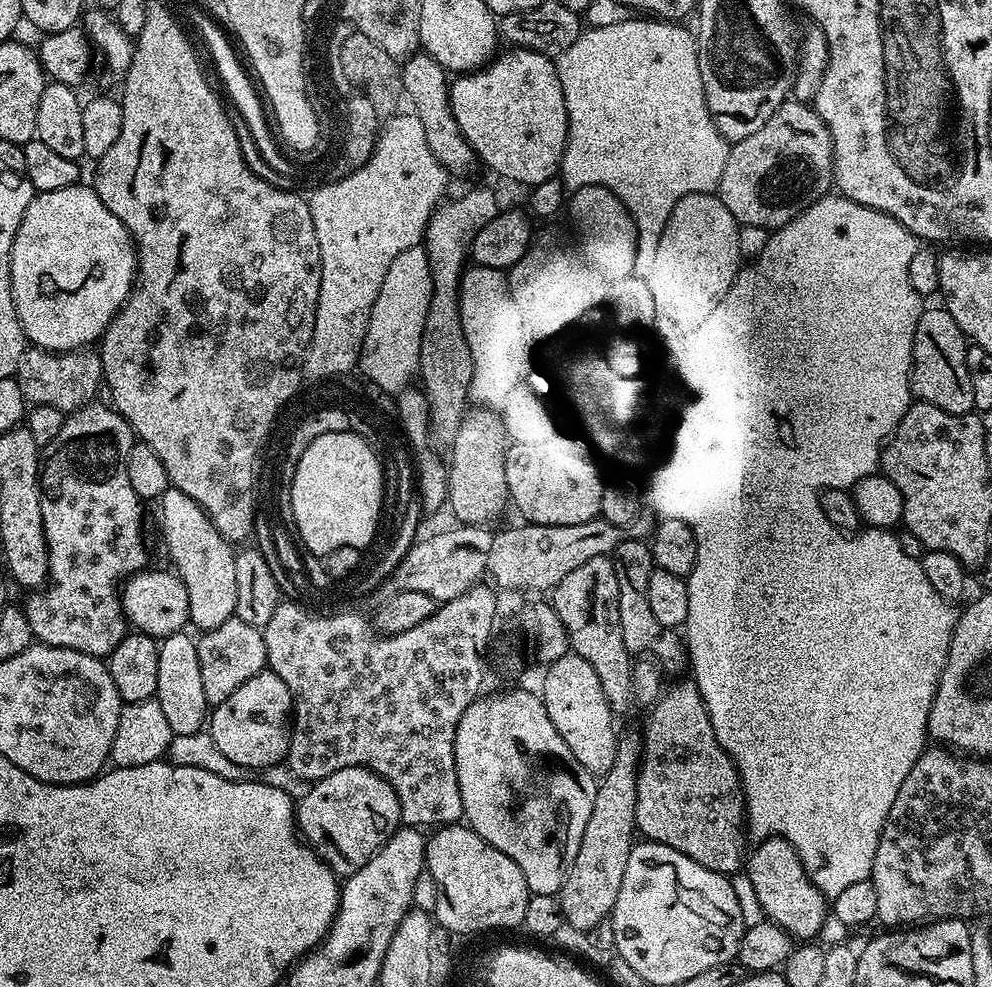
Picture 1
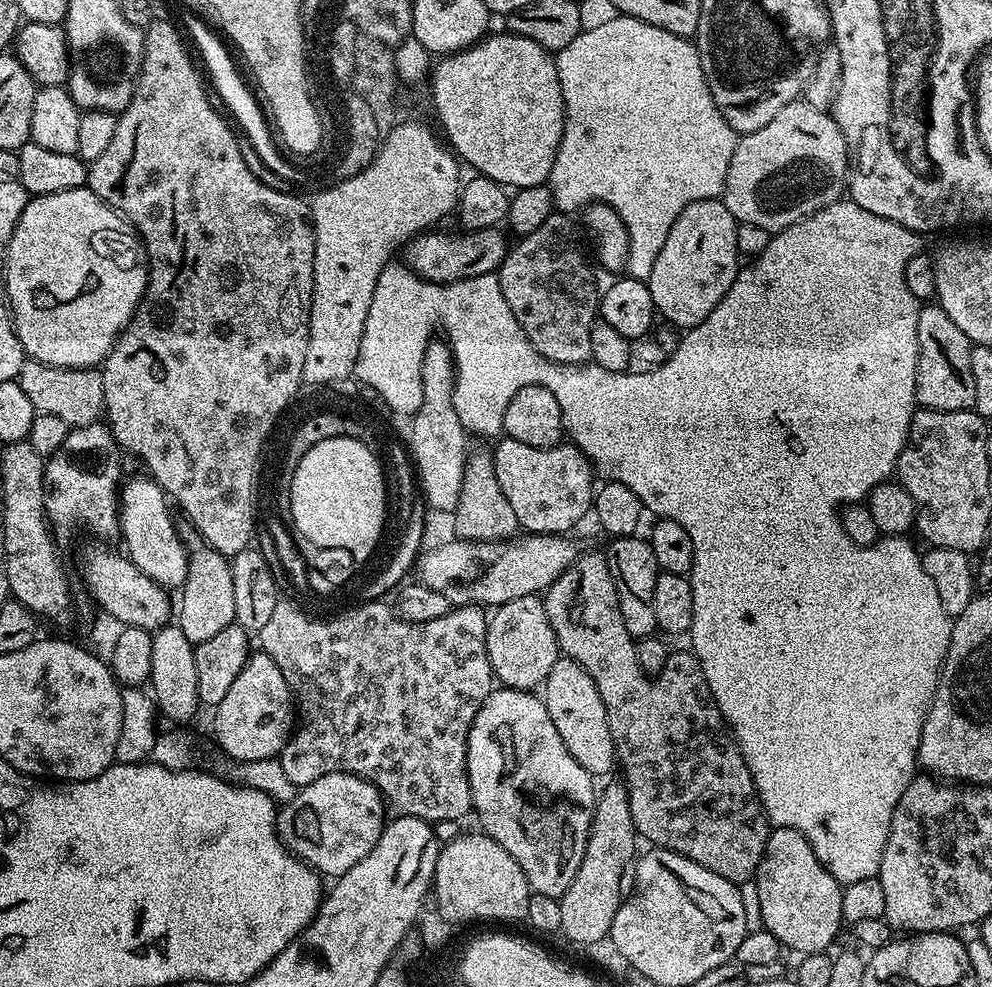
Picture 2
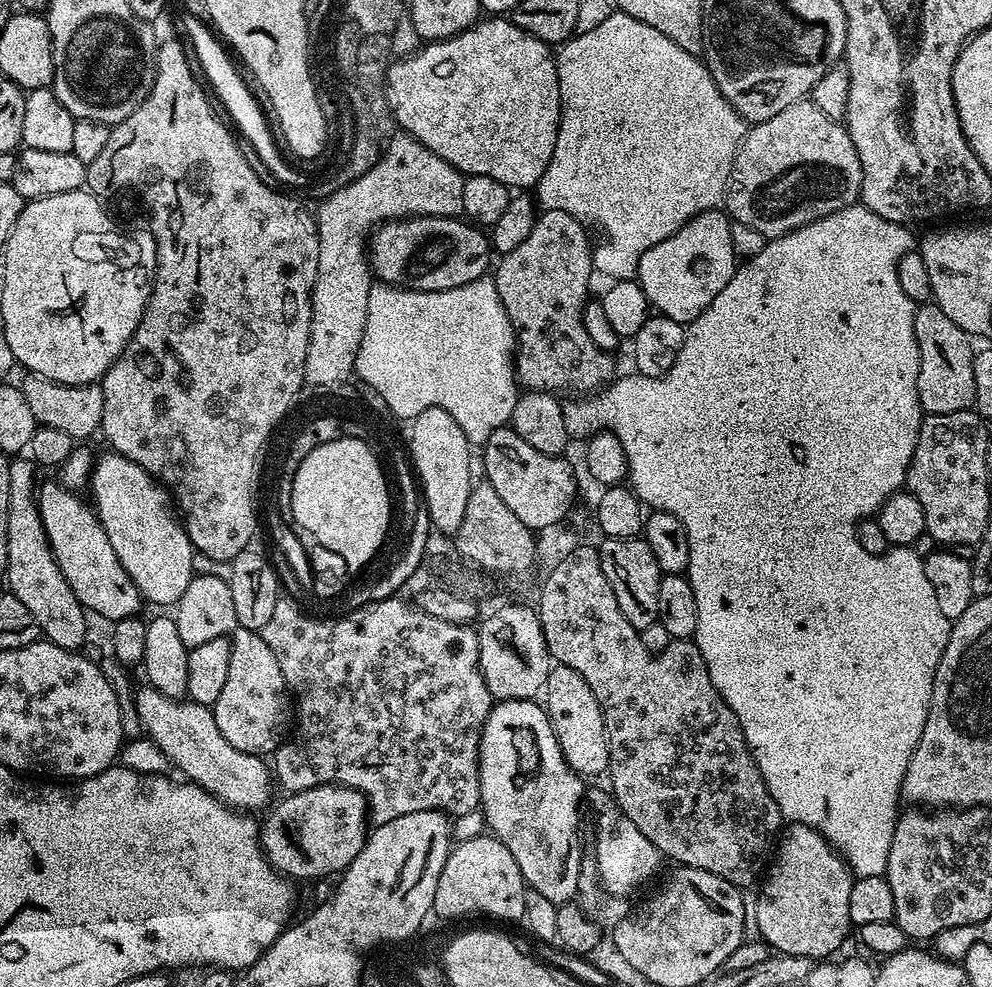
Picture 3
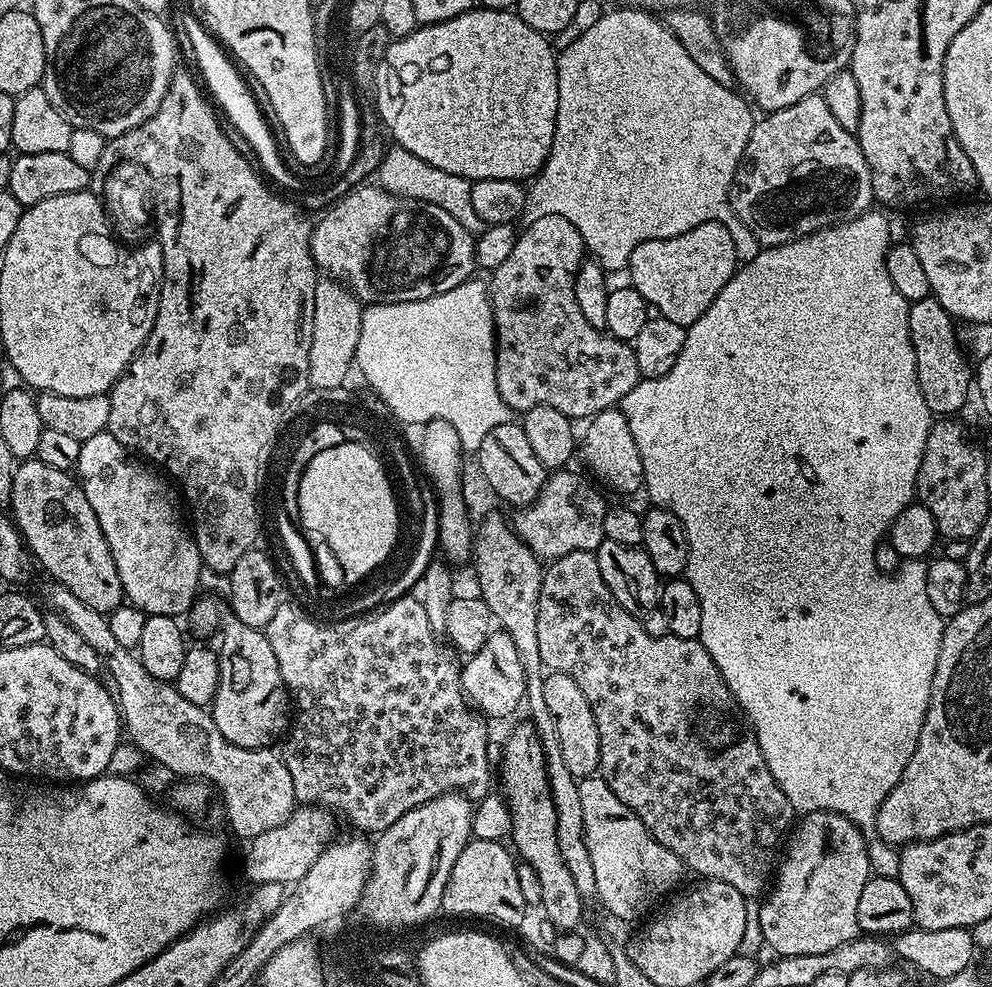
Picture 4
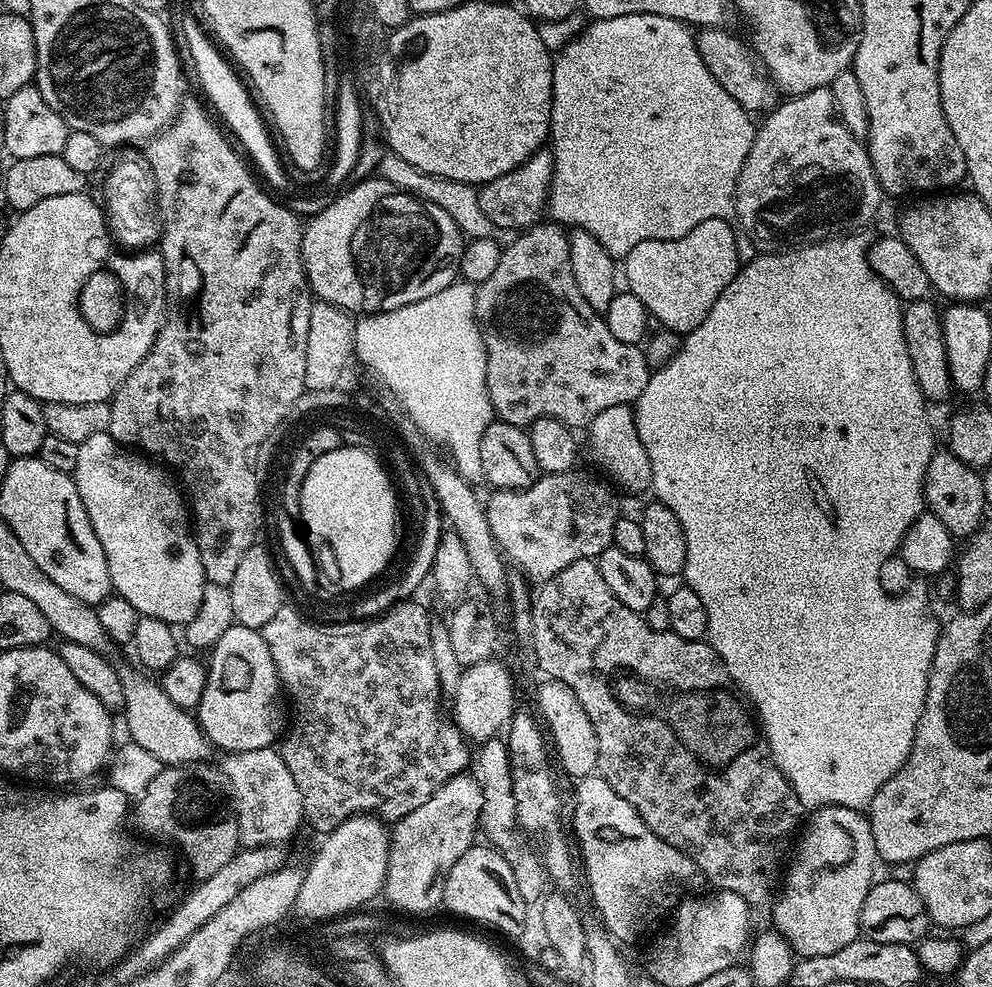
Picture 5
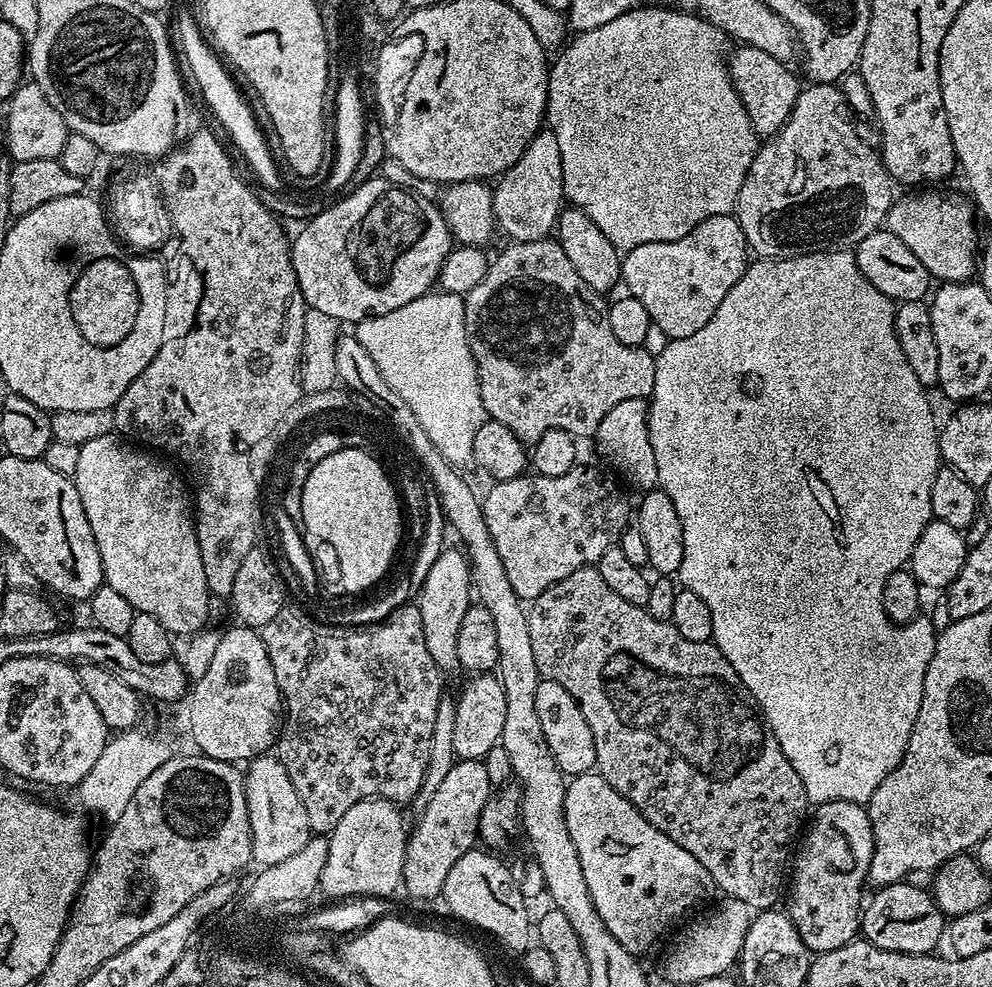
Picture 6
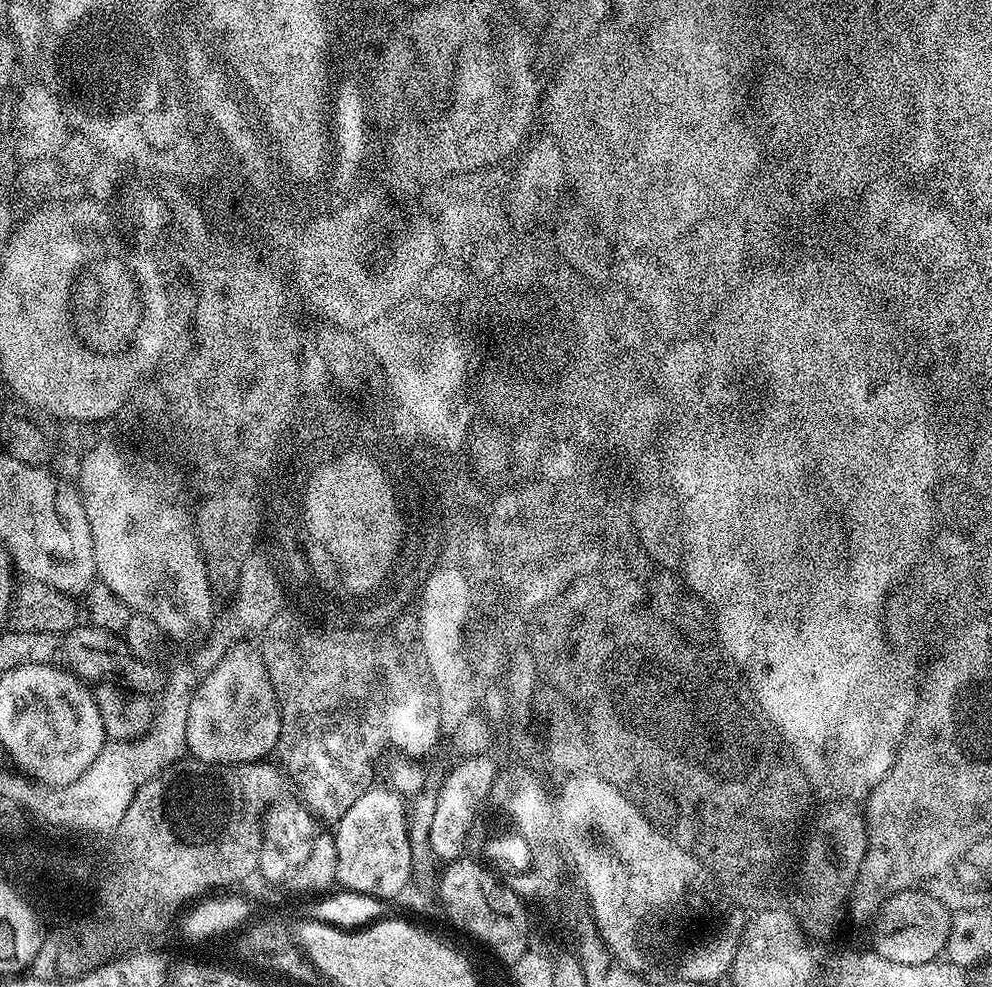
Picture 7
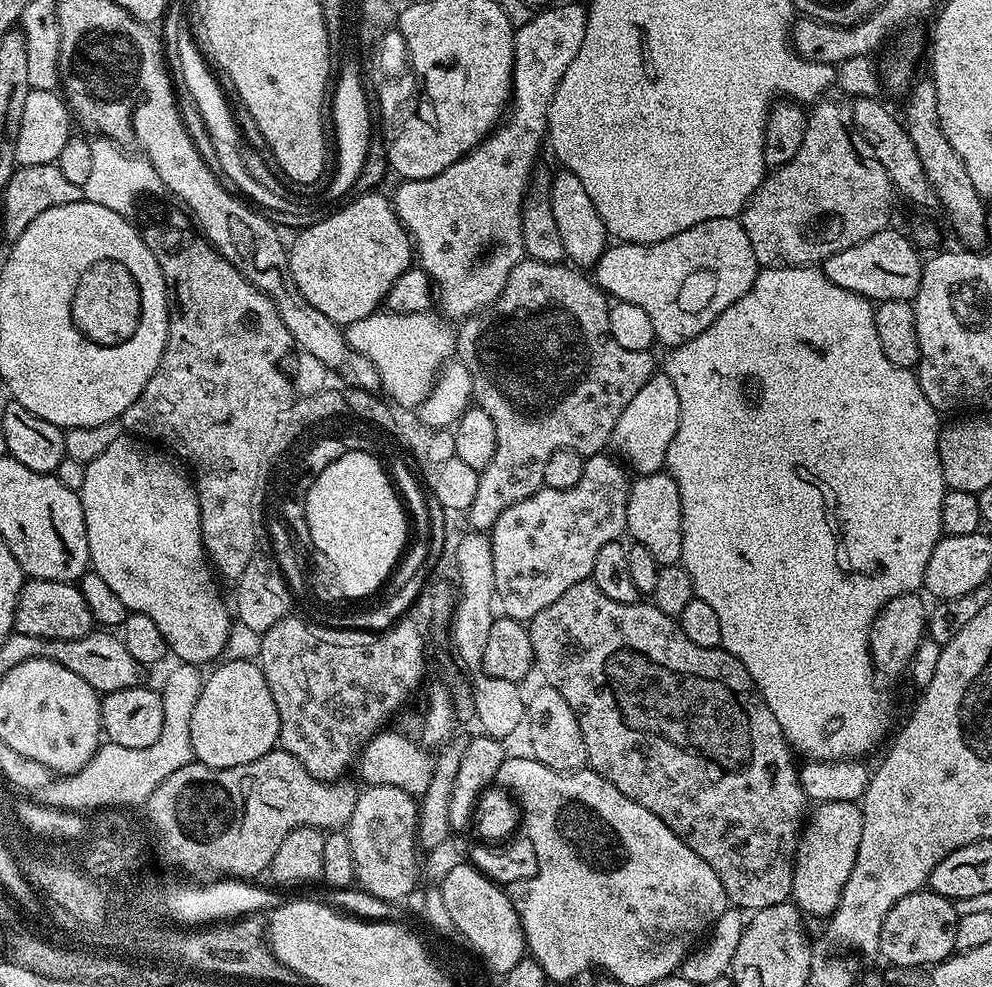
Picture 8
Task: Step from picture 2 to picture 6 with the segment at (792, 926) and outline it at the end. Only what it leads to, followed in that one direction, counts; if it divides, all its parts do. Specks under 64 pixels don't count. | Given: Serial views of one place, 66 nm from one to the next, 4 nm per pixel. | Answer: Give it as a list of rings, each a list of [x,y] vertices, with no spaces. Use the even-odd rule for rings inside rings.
[[[830,800],[819,803],[799,841],[792,858],[792,869],[786,896],[786,912],[811,953],[829,952],[846,945],[857,937],[864,905],[864,888],[873,858],[873,828],[867,809],[849,800]]]

